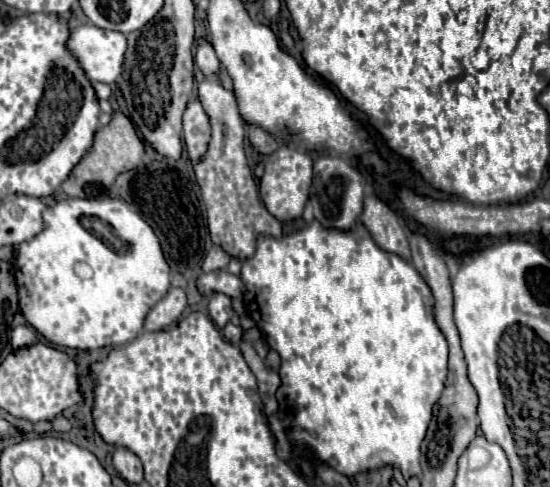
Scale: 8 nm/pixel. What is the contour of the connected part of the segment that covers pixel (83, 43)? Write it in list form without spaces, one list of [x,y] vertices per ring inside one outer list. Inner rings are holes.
[[[91,23],[77,25],[69,29],[69,39],[65,43],[73,55],[77,55],[77,61],[81,63],[81,69],[85,75],[89,75],[91,81],[99,83],[115,83],[115,79],[121,75],[123,69],[123,53],[127,49],[127,39],[119,31],[105,31],[101,27],[95,27]]]

